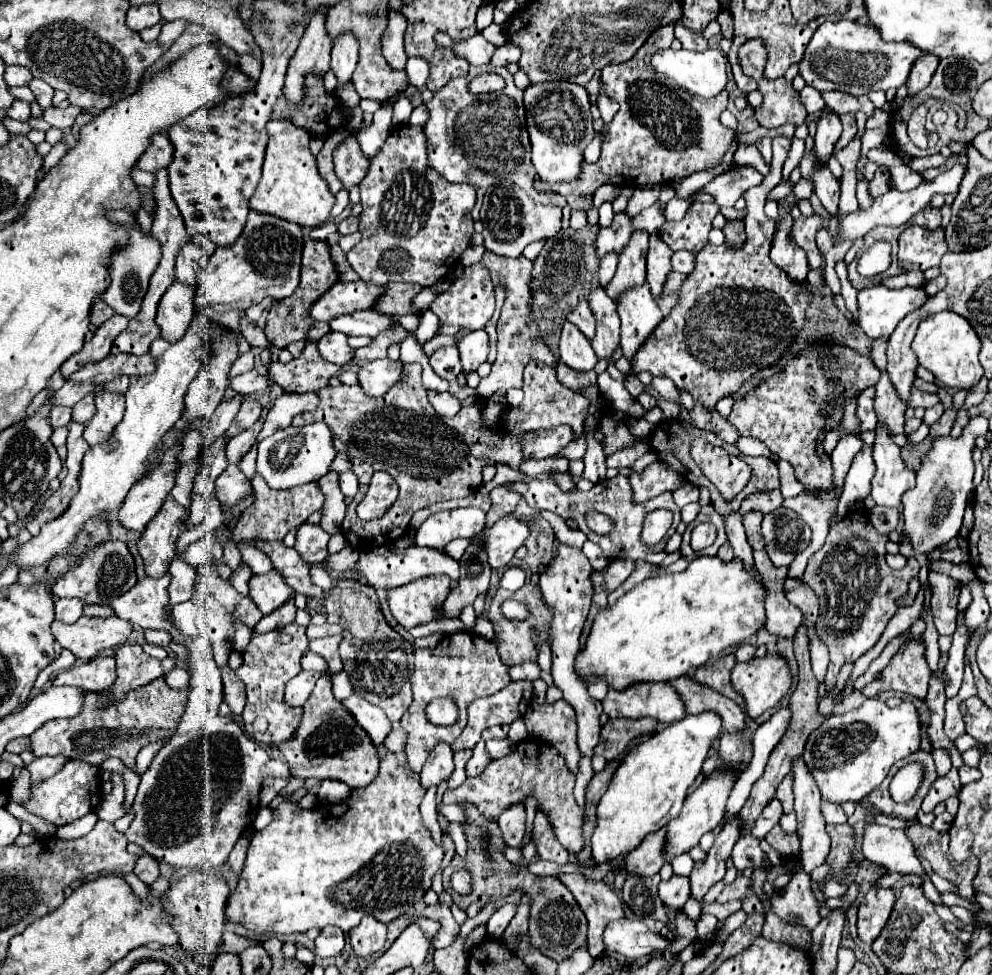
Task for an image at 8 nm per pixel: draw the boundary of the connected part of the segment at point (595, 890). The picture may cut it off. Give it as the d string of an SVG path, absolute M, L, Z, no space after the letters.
M562 874L560 880L574 894L588 920L588 952L598 958L604 952L602 934L608 922L626 918L624 902L610 886L596 880L586 880L580 874Z

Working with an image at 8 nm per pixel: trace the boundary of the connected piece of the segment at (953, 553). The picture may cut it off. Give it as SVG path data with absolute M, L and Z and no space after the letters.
M954 548L950 552L944 552L942 560L944 562L952 562L952 564L962 564L962 562L968 562L968 552L964 552L960 548Z

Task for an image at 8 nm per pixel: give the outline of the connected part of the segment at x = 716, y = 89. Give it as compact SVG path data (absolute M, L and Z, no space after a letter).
M658 50L652 56L652 66L656 72L672 78L678 86L686 88L688 92L702 96L702 98L712 98L720 94L726 88L726 56L722 50L704 50L704 52L688 52L688 50Z

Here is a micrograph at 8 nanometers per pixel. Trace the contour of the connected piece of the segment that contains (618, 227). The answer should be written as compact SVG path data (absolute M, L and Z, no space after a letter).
M622 212L622 214L614 216L612 226L600 228L600 234L596 238L596 254L598 254L598 258L602 258L608 252L620 252L626 246L628 238L632 234L632 224L630 222L632 220Z

